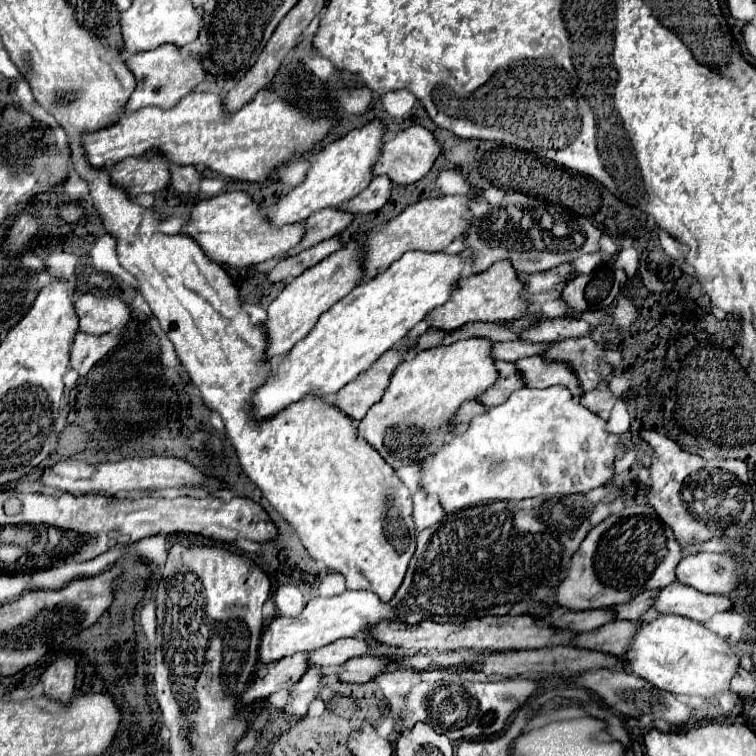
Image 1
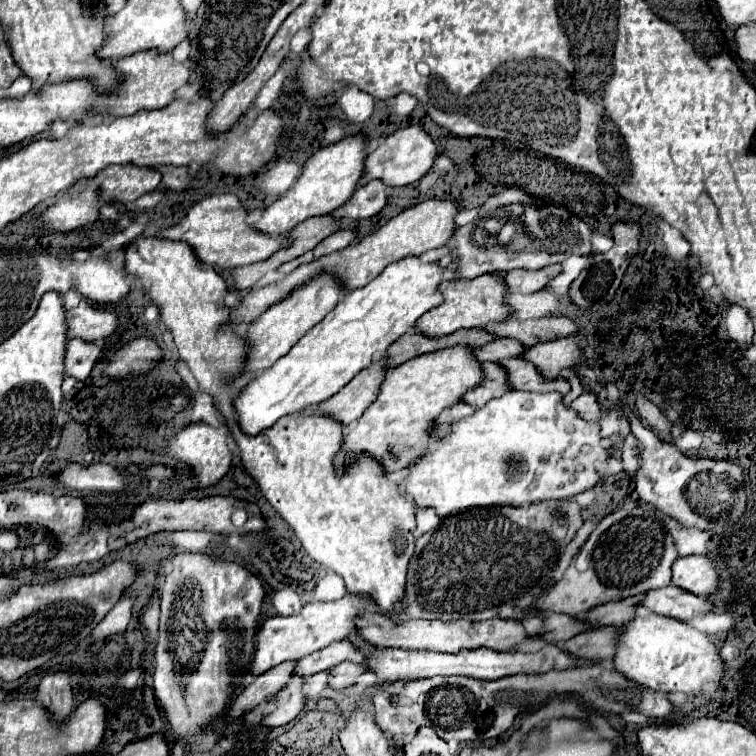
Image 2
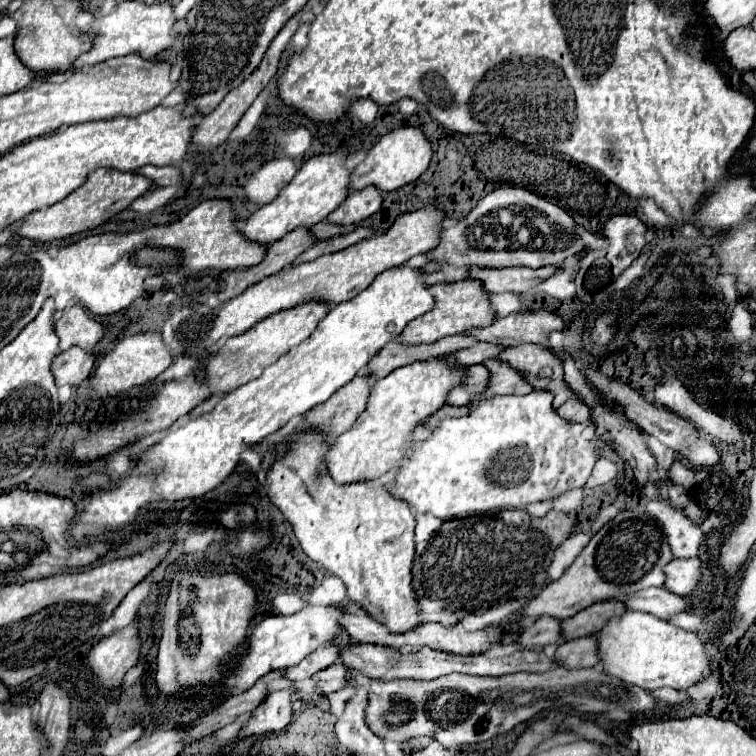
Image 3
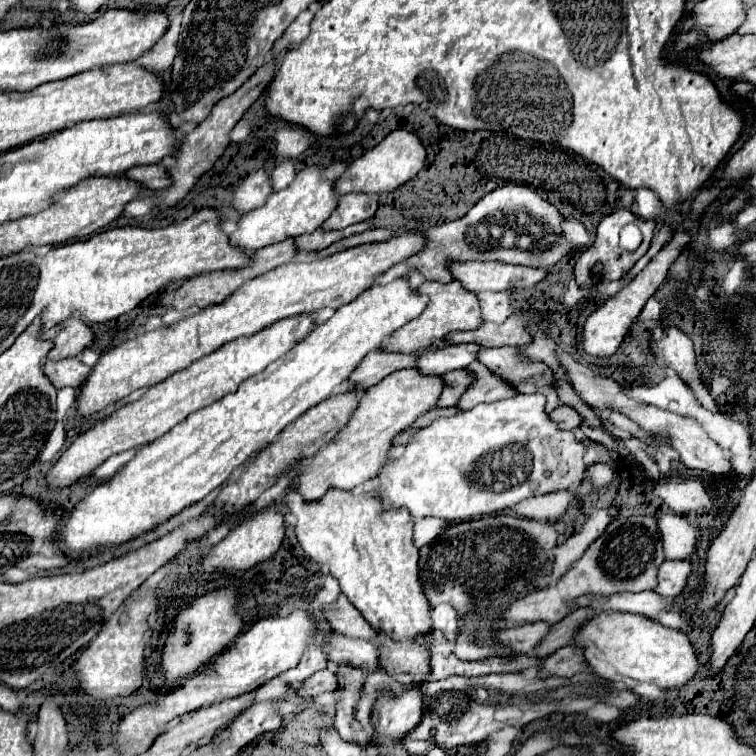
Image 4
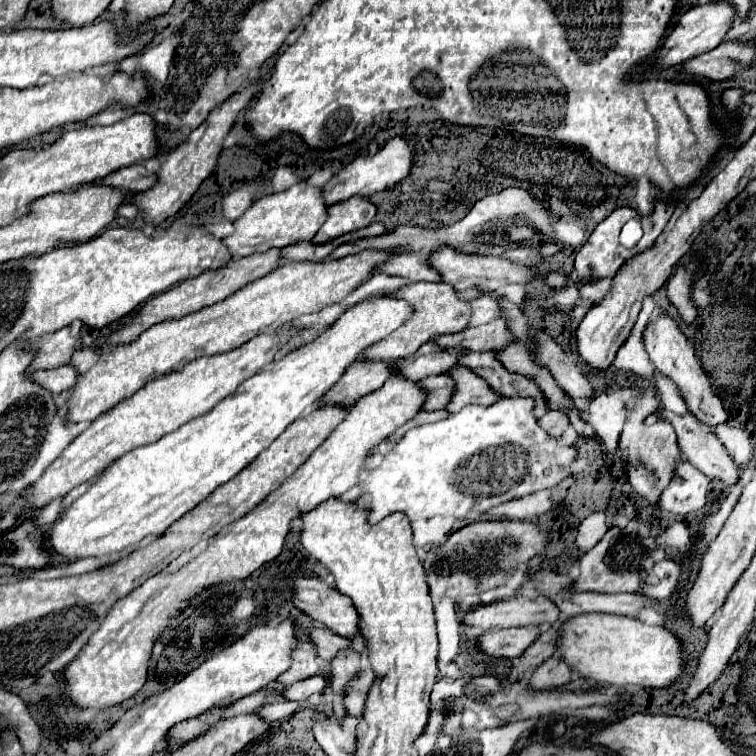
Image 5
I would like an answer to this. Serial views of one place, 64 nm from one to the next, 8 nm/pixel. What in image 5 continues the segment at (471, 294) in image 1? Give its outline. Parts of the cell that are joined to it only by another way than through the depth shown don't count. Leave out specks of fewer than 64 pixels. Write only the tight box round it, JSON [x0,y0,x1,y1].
[362,282,470,362]

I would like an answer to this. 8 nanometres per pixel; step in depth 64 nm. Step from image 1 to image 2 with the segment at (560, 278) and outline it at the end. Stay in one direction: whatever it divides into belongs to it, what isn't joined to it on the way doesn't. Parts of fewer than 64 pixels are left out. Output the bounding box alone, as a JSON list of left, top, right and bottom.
[498,264,560,294]

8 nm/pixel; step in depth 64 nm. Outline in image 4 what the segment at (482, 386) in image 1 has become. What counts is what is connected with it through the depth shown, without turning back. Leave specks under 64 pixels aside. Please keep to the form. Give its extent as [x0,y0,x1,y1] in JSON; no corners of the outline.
[290,368,444,502]

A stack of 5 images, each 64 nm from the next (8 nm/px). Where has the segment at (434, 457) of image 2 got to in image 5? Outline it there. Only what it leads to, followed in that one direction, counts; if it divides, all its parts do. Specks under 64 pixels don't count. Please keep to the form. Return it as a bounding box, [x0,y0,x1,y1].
[358,398,576,524]

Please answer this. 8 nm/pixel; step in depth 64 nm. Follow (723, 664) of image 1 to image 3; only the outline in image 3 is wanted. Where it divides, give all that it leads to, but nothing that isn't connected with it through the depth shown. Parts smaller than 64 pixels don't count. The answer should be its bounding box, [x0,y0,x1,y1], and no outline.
[592,612,710,690]

